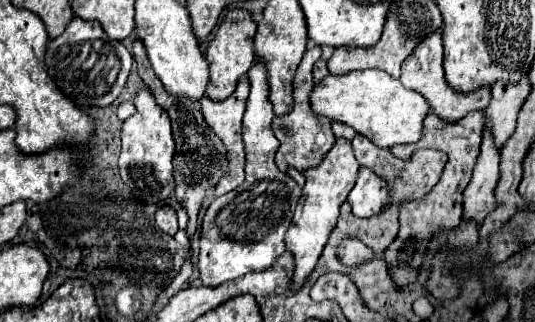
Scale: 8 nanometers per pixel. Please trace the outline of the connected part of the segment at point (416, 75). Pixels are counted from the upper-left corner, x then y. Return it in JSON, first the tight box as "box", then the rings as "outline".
{"box":[400,30,490,122],"outline":[[[434,30],[414,48],[410,58],[404,60],[400,82],[410,90],[418,90],[430,102],[432,112],[436,112],[446,122],[456,122],[472,110],[484,110],[484,106],[490,104],[490,86],[482,86],[482,90],[472,90],[470,94],[458,94],[458,92],[450,90],[450,84],[446,82],[446,74],[442,68],[442,58],[444,58],[442,30]]]}

